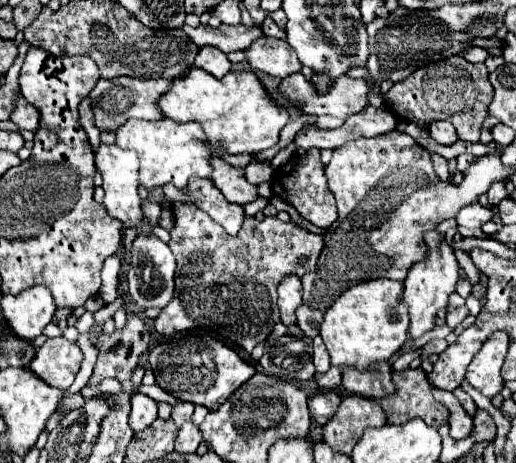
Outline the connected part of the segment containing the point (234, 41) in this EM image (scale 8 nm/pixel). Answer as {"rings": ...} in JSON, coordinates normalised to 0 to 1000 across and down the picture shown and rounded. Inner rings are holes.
{"rings":[[[428,52],[424,60],[409,56],[355,56],[362,78],[390,104],[390,99],[417,99],[432,112],[455,112],[455,108],[479,108],[502,78],[510,78],[510,65],[502,56],[479,60],[471,52],[463,56],[440,56]]]}

